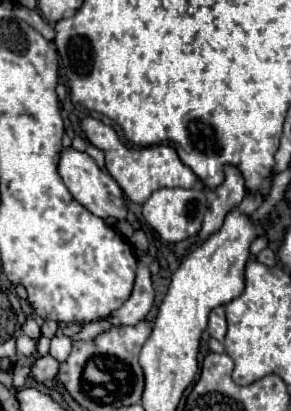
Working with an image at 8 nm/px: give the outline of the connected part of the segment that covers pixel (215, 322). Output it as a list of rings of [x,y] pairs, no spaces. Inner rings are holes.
[[[217,307],[217,309],[211,311],[207,331],[209,331],[209,335],[215,337],[217,341],[223,341],[225,333],[227,333],[227,321],[225,321],[225,309],[223,309],[223,307]]]

